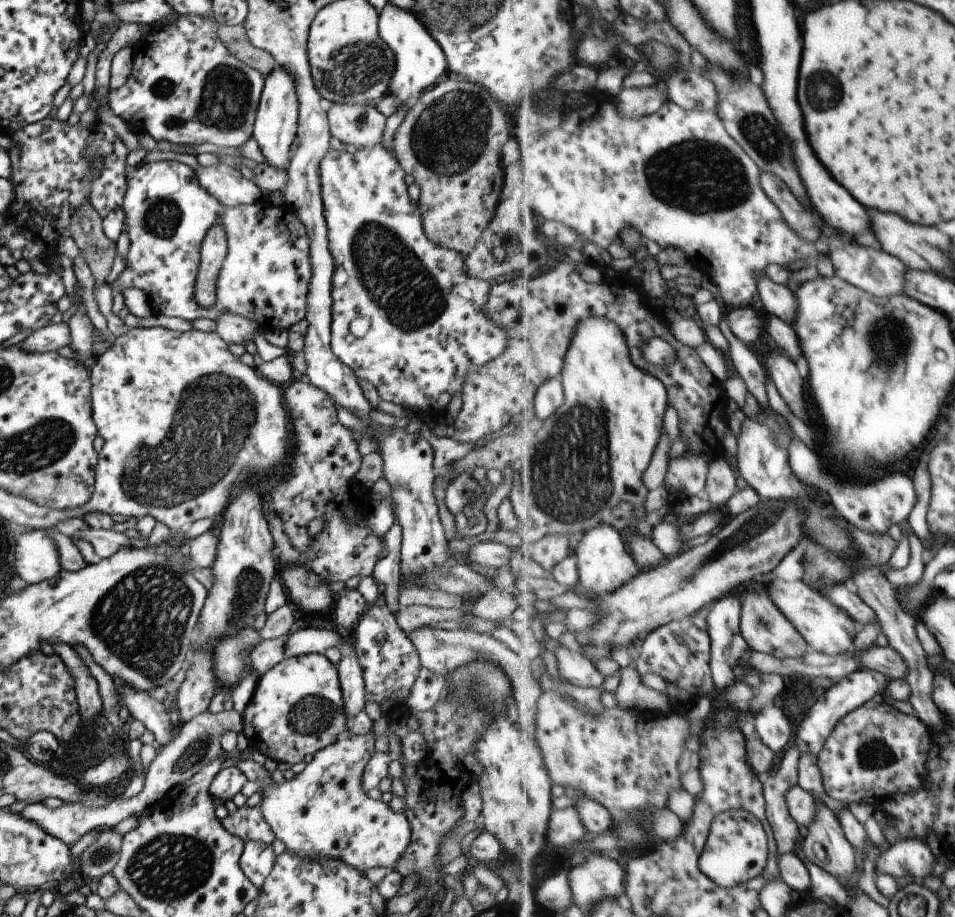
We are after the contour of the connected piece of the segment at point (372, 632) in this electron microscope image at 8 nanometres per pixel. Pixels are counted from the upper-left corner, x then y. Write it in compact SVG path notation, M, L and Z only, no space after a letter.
M374 603L367 605L350 632L363 676L365 702L375 702L379 706L383 700L393 702L406 700L413 682L417 679L418 656L413 644L398 628L391 612L385 605L377 606Z

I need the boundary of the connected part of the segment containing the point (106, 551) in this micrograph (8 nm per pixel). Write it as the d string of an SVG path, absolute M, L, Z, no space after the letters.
M89 527L89 530L85 528L85 530L77 532L71 539L85 540L85 542L91 544L93 552L95 552L94 559L92 560L93 563L109 558L119 548L125 548L125 546L133 548L129 543L129 538L125 534L120 534L112 530L91 529Z

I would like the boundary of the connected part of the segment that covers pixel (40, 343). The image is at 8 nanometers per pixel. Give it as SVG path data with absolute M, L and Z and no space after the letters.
M49 323L47 326L35 329L19 344L23 352L41 354L47 351L57 351L69 344L69 328L67 323Z

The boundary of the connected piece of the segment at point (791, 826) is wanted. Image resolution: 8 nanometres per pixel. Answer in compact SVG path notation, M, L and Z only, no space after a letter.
M797 745L791 746L779 758L776 773L763 778L767 818L773 828L780 854L795 853L803 841L801 828L793 820L787 805L787 794L799 784L799 758L799 748Z

